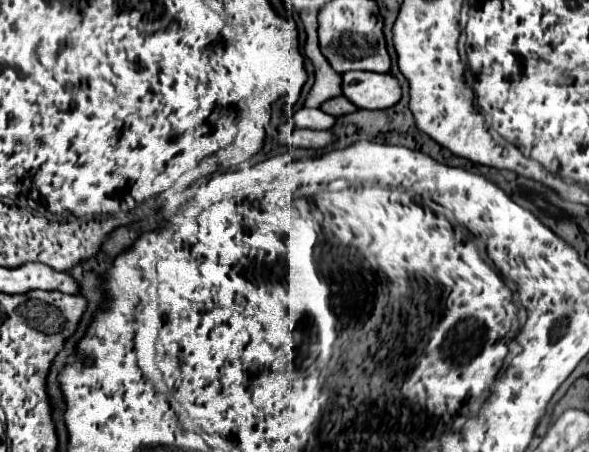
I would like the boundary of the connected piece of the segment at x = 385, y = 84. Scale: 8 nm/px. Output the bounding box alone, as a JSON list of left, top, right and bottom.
[343,71,401,109]

